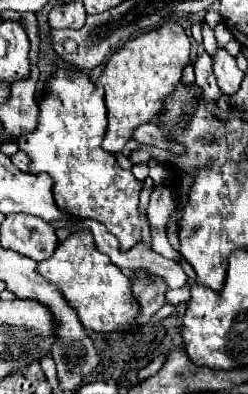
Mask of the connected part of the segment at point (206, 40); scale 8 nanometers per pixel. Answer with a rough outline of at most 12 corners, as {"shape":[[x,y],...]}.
{"shape":[[201,20],[203,26],[203,46],[211,54],[217,46],[213,30]]}

